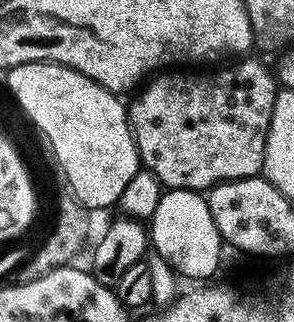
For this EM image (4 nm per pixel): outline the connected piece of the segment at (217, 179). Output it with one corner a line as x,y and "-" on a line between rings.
239,59
228,69
219,69
216,73
183,73
187,71
163,71
152,76
138,90
139,97
132,96
129,101
129,120
131,122
131,134
135,136
135,146
139,152
139,160
142,168
147,169
159,181
160,185
167,189
193,189
196,191
208,191
223,181
241,180
246,177
256,176
263,168
263,156
267,146
267,132
273,119
275,96
277,94
277,77
271,73
259,61
247,61
251,59

